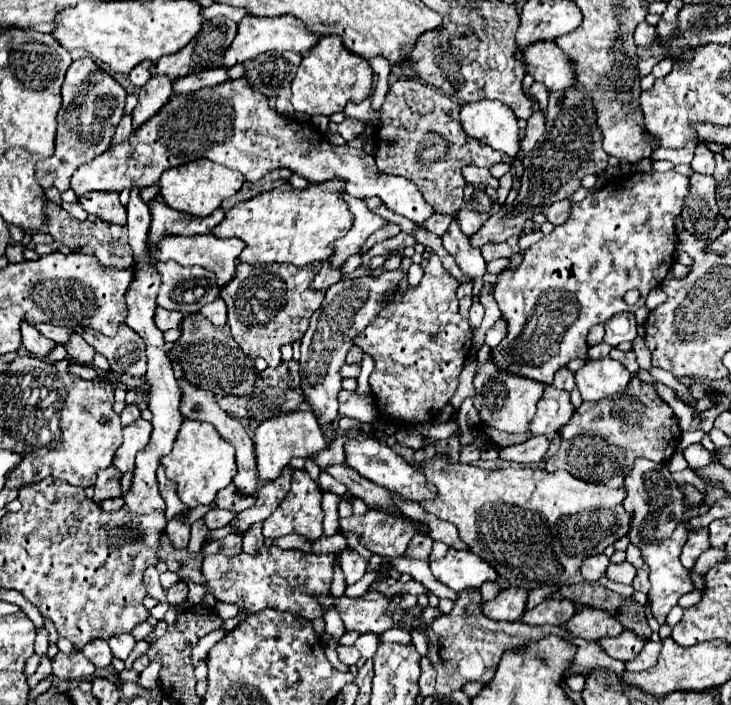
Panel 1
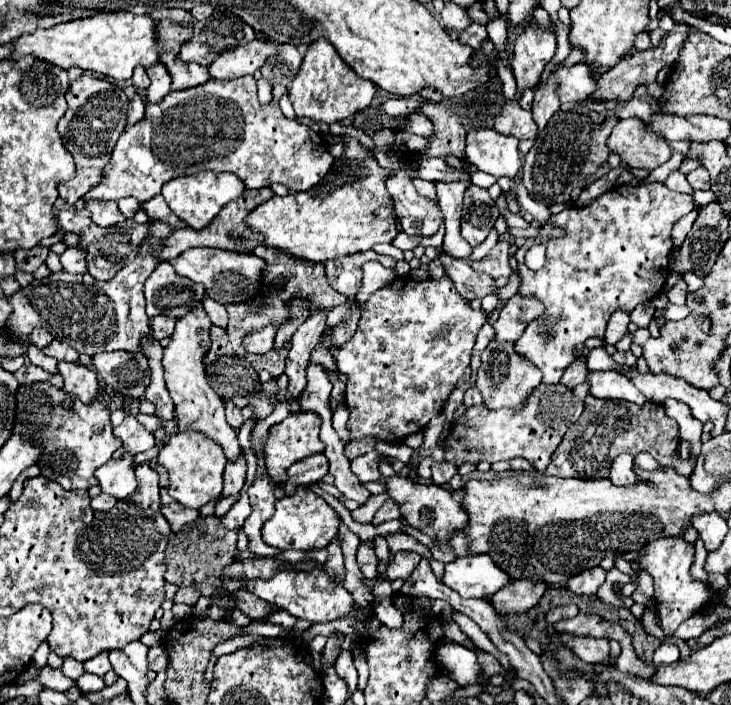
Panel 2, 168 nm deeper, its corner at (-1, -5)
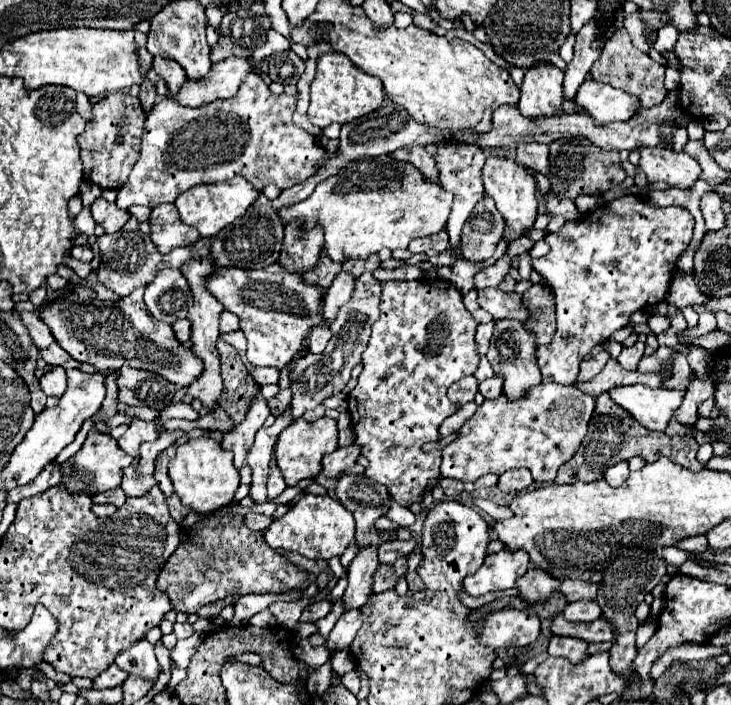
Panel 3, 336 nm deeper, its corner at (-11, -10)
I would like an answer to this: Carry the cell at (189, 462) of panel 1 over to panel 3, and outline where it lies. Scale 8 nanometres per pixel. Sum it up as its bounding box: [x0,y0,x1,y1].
[169,437,239,513]

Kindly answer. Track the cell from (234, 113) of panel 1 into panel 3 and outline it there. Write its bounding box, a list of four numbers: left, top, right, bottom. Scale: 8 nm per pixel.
[115,73,329,209]

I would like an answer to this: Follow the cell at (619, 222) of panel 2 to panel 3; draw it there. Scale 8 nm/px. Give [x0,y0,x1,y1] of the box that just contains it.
[533,195,695,385]

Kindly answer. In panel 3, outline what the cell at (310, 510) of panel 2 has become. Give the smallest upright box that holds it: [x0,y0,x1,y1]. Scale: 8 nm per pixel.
[265,493,355,559]

